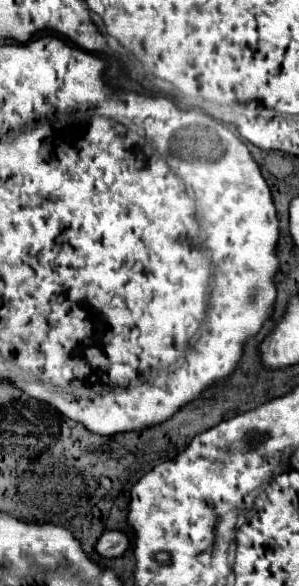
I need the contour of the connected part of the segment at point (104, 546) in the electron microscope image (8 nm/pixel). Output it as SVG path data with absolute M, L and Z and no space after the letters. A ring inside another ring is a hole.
M106 530L96 542L96 552L104 558L118 558L126 552L128 546L130 546L130 538L124 532Z

